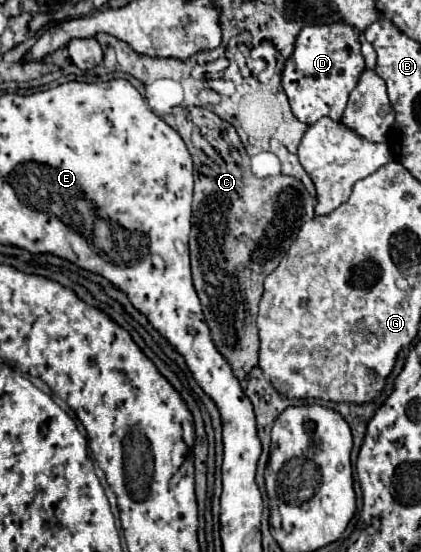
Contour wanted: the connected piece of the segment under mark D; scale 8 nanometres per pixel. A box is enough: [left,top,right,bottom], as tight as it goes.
[282,23,366,125]

